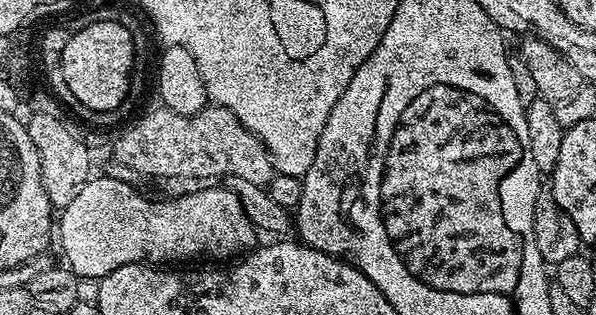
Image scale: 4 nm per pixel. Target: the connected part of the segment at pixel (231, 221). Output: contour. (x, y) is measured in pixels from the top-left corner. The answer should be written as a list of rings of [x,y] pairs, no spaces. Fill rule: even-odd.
[[[102,174],[96,175],[94,178],[88,179],[83,188],[77,194],[77,198],[73,198],[73,202],[69,202],[69,206],[62,209],[60,218],[57,220],[57,244],[63,247],[63,256],[66,263],[69,265],[72,272],[80,278],[86,276],[95,276],[94,278],[102,278],[110,274],[113,270],[117,270],[126,264],[145,264],[150,262],[152,265],[159,266],[164,262],[175,262],[171,260],[203,260],[199,262],[219,262],[222,256],[235,256],[246,253],[248,250],[256,247],[257,229],[253,226],[253,222],[249,222],[249,218],[245,214],[245,210],[241,206],[241,202],[237,198],[237,194],[233,194],[225,186],[219,188],[211,188],[215,186],[203,186],[196,192],[188,192],[186,195],[172,195],[169,200],[150,200],[147,196],[142,196],[134,184],[127,184],[124,181],[119,181],[117,178],[111,178]]]

